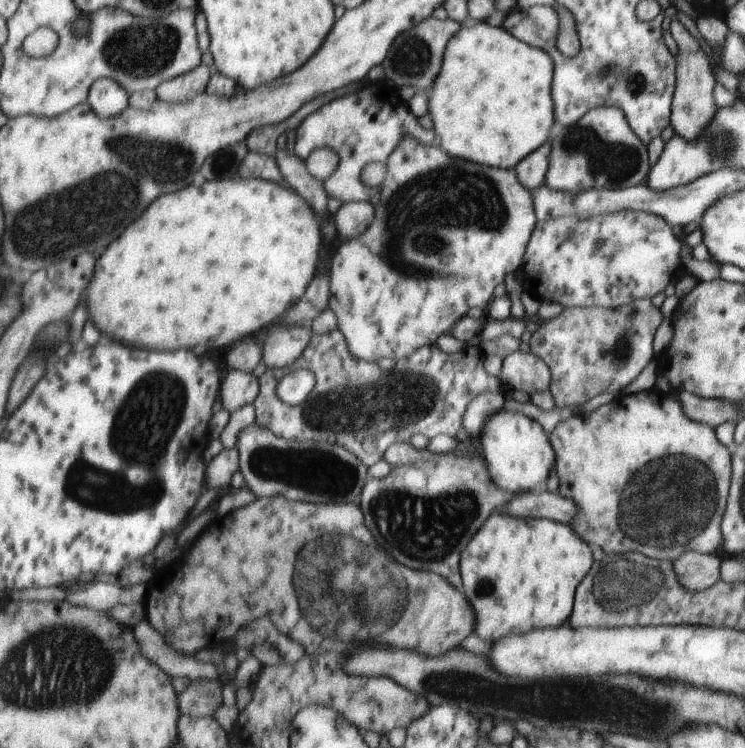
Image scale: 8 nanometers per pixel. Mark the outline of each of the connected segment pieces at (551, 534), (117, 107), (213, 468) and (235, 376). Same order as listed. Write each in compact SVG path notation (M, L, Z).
M494 512L487 520L460 560L464 592L480 616L476 634L496 640L510 632L562 626L572 614L574 590L595 564L588 542L571 525L547 518L510 518Z
M104 77L93 84L88 101L101 117L112 118L132 106L131 98L132 94L119 81Z
M239 447L224 449L208 466L208 490L221 490L230 486L236 472L240 472L241 452Z
M232 369L224 380L221 399L225 410L236 412L255 404L260 396L260 378L242 369Z

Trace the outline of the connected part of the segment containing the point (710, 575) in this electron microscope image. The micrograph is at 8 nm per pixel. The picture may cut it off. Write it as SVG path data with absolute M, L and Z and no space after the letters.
M689 550L672 560L680 584L688 592L702 592L720 580L720 558L714 554L700 554Z

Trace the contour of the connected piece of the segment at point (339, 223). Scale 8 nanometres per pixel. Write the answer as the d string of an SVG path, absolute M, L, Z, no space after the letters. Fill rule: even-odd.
M348 201L343 203L337 215L333 216L333 229L348 240L358 238L374 222L375 208L370 201Z

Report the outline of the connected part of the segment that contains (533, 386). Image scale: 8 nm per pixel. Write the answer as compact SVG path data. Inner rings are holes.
M516 351L504 358L499 379L503 386L526 394L549 390L551 369L539 356L530 351Z

